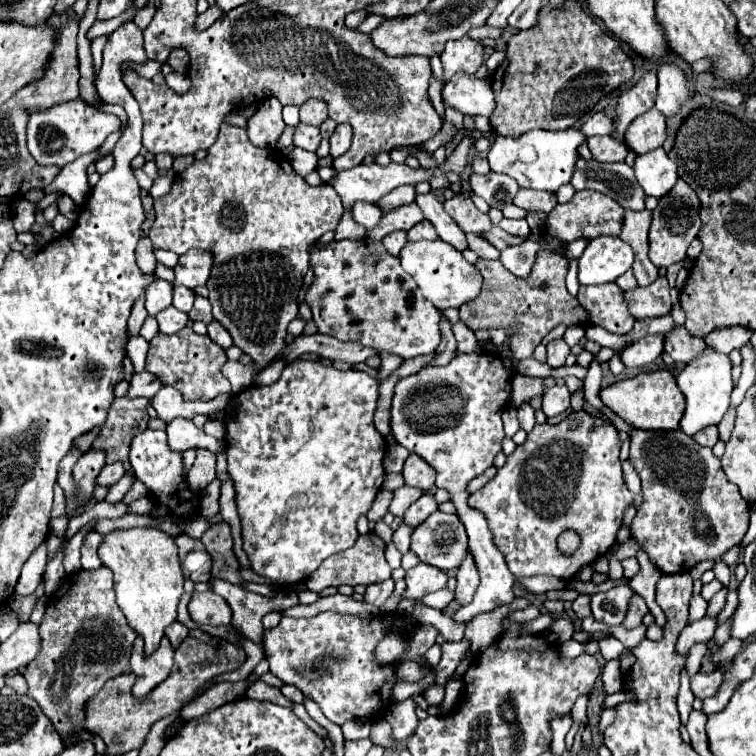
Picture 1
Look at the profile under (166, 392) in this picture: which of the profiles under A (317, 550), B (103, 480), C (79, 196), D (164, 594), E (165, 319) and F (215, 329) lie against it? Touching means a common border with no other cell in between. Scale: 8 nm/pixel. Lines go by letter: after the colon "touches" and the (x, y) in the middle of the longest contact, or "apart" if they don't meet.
A: touches (226, 403)
B: apart
C: apart
D: apart
E: apart
F: apart

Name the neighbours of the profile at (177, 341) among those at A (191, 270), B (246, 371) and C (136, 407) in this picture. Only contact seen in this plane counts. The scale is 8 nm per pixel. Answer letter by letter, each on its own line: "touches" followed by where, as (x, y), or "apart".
A: apart
B: touches (225, 377)
C: apart

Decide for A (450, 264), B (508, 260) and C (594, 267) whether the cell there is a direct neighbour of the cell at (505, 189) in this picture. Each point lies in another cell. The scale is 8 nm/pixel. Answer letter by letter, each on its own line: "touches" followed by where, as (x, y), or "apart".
A: apart
B: apart
C: apart

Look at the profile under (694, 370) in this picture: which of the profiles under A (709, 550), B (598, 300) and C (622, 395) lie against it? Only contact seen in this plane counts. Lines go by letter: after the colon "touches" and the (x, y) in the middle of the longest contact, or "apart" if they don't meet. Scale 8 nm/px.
A: touches (685, 432)
B: apart
C: touches (684, 400)

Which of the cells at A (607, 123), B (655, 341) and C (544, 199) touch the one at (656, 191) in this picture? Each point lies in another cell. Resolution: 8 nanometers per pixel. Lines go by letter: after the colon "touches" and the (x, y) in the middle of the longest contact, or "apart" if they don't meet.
A: apart
B: apart
C: apart

